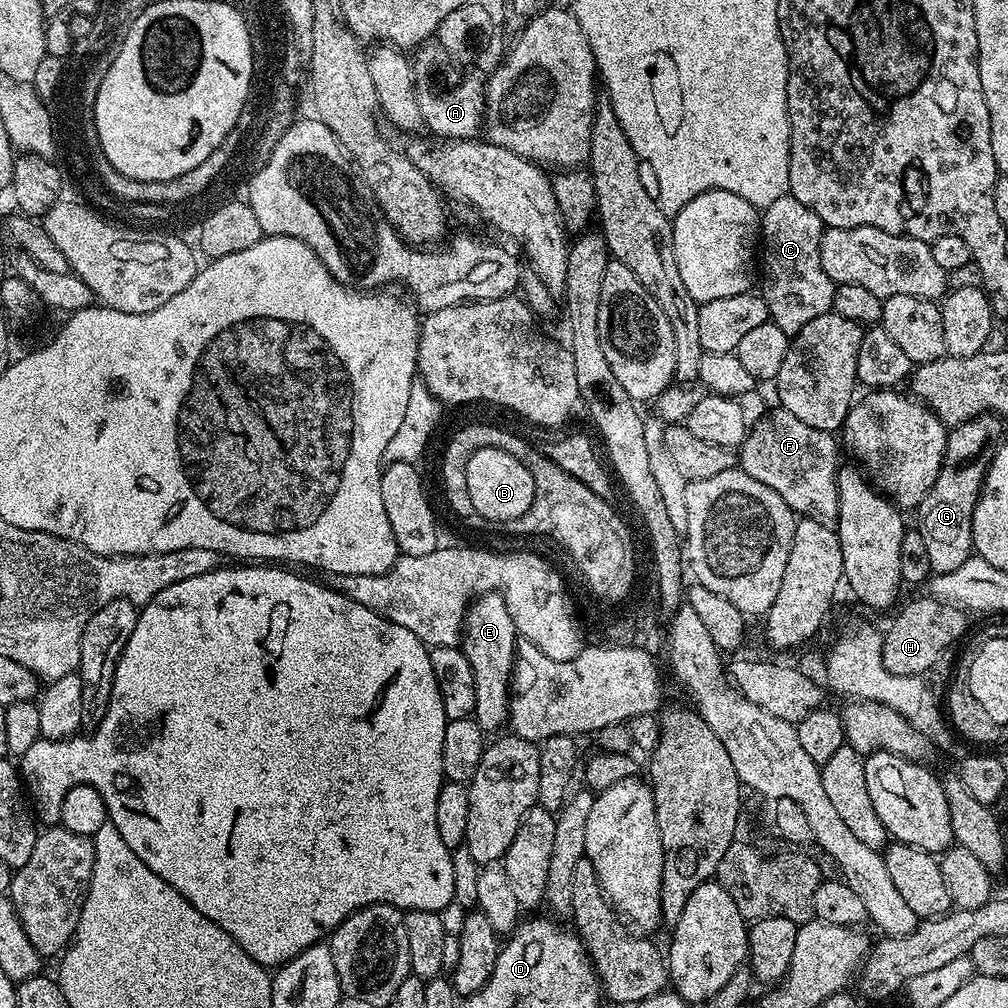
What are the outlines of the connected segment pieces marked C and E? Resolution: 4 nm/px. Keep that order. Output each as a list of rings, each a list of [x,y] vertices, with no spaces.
[[[791,194],[770,202],[760,218],[758,292],[768,307],[768,318],[788,337],[798,334],[806,322],[832,311],[836,283],[822,268],[822,238],[825,226],[807,206]]]
[[[485,592],[468,605],[462,629],[462,651],[470,662],[470,670],[474,670],[474,719],[485,734],[499,733],[499,728],[508,724],[508,701],[512,667],[516,664],[517,639],[514,618],[510,618],[510,610],[506,610],[506,602],[499,592]]]

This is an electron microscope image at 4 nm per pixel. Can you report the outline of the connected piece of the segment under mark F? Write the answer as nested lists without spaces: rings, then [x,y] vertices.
[[[777,407],[775,411],[749,427],[748,436],[738,449],[740,471],[762,482],[762,486],[770,486],[770,490],[790,506],[793,514],[825,522],[835,521],[840,510],[840,491],[836,485],[837,437],[831,432],[806,426],[806,422],[794,418],[794,414],[785,408]]]

